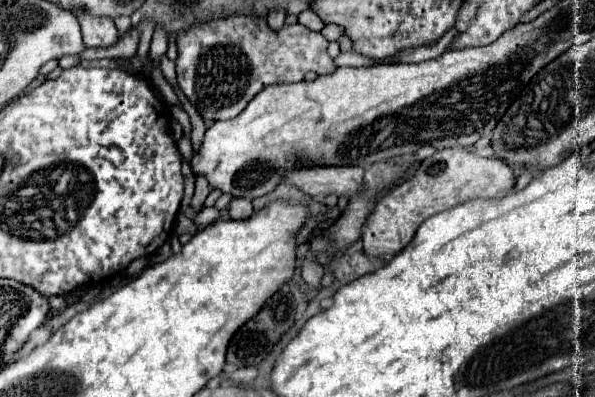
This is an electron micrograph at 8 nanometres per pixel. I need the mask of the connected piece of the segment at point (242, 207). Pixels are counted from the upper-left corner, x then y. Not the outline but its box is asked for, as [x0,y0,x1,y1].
[227,197,253,219]

